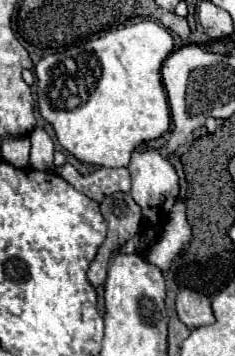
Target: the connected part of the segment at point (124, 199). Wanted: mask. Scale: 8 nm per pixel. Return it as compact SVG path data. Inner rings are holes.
M123 192L107 196L101 202L101 214L109 226L109 232L87 272L87 280L91 282L93 288L105 282L113 252L117 252L129 238L133 238L141 230L141 220L143 220L141 208L129 194Z

